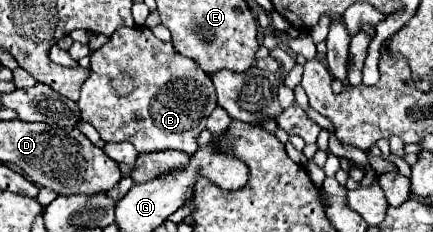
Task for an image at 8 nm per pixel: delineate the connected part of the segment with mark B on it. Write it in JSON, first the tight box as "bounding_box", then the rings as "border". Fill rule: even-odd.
{"bounding_box":[77,26,217,154],"border":[[[133,26],[133,28],[119,28],[119,30],[109,38],[109,42],[107,42],[103,48],[99,48],[99,50],[95,50],[95,52],[91,54],[91,76],[89,76],[87,82],[83,84],[83,88],[81,88],[81,98],[79,98],[77,104],[79,104],[79,108],[81,108],[83,120],[89,122],[89,124],[93,124],[95,130],[101,134],[101,138],[103,138],[105,142],[123,142],[123,140],[127,140],[127,142],[131,142],[131,144],[137,148],[137,152],[155,152],[155,150],[173,148],[173,150],[183,150],[183,152],[187,152],[187,154],[193,154],[193,152],[199,148],[195,138],[205,130],[205,124],[207,124],[209,114],[217,108],[217,100],[215,100],[215,98],[217,98],[217,96],[215,96],[215,88],[213,88],[213,82],[211,82],[209,74],[205,74],[205,72],[203,72],[193,60],[189,60],[187,56],[177,54],[171,42],[163,42],[163,40],[155,38],[153,32],[151,32],[147,26]]]}

